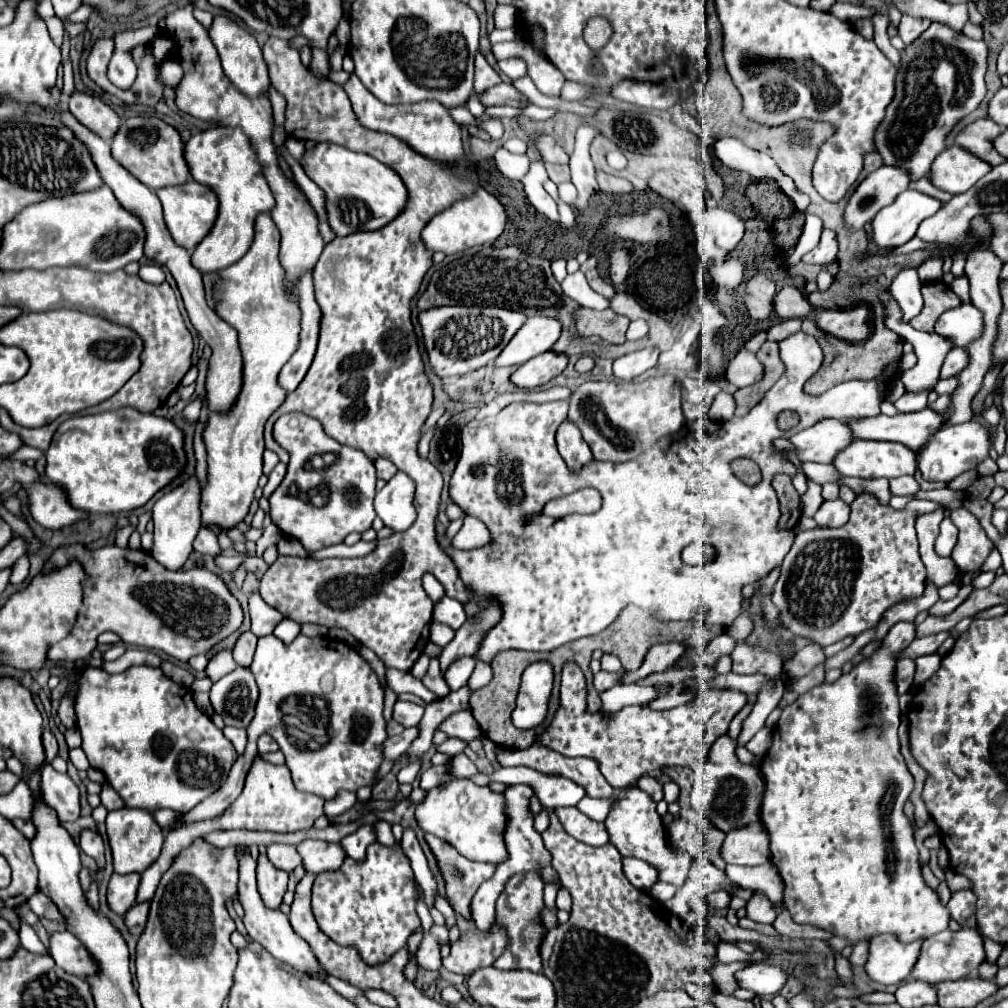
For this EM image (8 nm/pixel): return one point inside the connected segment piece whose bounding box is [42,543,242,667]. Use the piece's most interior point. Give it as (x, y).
(183, 613)

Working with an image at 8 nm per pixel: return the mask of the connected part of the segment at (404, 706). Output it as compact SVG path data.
M396 701L394 703L394 711L392 711L392 719L398 721L402 727L416 727L418 721L422 719L424 715L424 709L414 705L414 703L408 703L408 701Z

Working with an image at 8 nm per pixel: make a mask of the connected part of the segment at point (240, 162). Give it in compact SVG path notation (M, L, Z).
M212 127L194 135L186 143L186 161L190 165L192 179L212 187L220 199L218 219L208 239L204 239L192 255L196 269L216 273L236 263L248 251L254 239L254 219L260 213L270 213L276 201L262 173L262 165L258 163L258 157L250 145L250 139L240 131L240 127Z

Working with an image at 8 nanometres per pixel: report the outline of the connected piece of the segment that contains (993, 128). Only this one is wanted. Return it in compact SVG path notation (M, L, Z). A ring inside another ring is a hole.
M980 119L962 129L956 137L956 143L960 147L966 147L968 151L974 151L980 159L986 159L992 165L1000 165L1006 159L994 149L994 139L1002 133L1002 127L996 125L990 119Z

